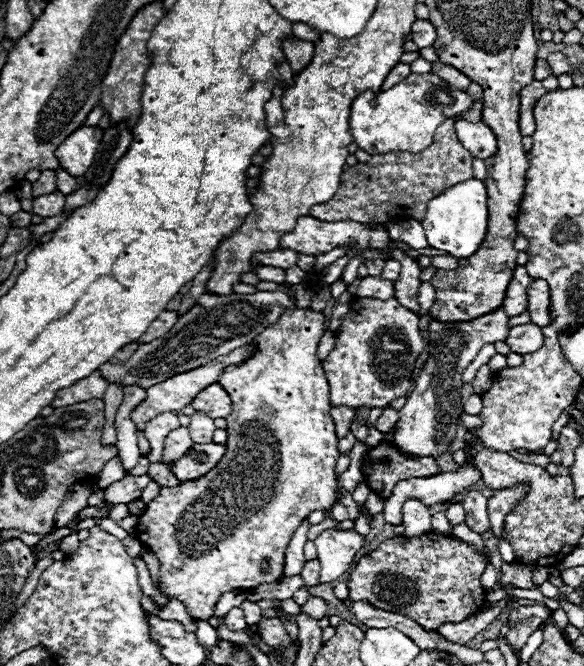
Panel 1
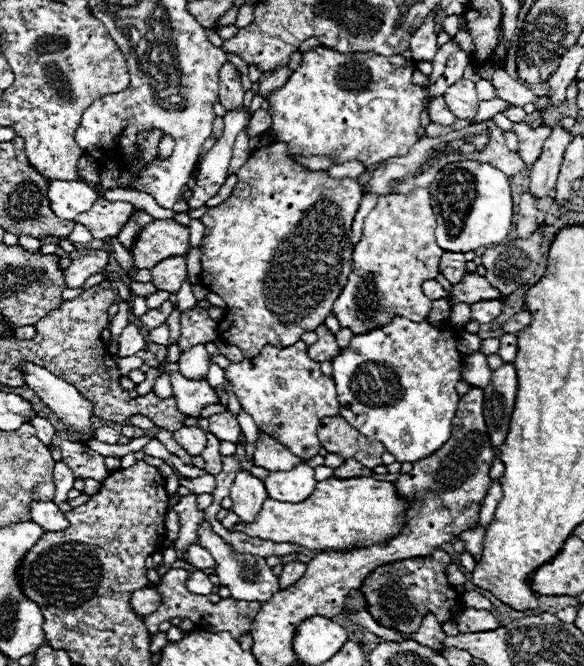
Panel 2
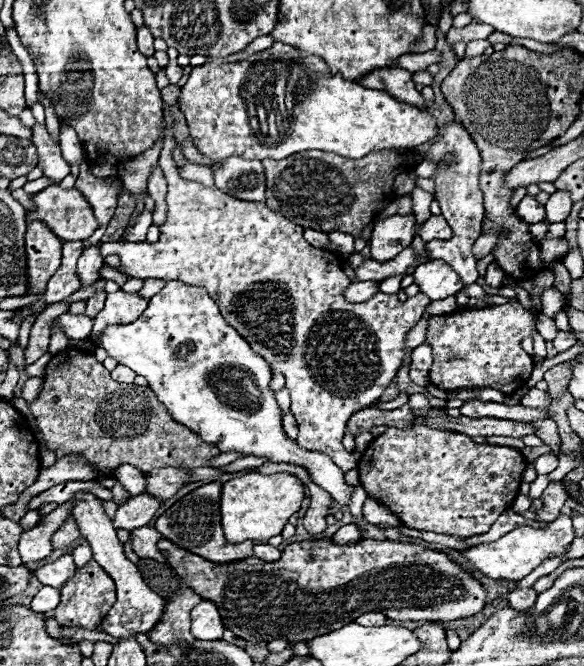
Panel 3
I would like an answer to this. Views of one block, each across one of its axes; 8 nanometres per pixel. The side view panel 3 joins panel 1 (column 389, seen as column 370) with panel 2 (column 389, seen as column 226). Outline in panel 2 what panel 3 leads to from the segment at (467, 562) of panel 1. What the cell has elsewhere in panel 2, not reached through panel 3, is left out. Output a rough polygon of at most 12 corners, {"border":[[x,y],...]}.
{"border":[[444,550],[384,564],[362,582],[384,628],[446,624],[462,596]]}

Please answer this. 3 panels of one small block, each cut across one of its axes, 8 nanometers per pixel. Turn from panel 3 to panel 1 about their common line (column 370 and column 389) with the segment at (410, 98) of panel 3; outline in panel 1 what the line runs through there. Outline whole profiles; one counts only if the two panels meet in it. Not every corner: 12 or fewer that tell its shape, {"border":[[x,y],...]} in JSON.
{"border":[[396,64],[380,90],[396,86],[410,74],[408,64]]}

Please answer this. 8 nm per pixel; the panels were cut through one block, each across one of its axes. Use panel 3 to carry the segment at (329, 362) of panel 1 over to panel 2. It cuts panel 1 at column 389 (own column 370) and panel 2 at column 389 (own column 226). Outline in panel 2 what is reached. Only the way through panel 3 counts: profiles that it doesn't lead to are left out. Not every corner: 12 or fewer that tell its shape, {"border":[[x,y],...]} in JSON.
{"border":[[428,188],[378,198],[332,310],[364,334],[428,318]]}

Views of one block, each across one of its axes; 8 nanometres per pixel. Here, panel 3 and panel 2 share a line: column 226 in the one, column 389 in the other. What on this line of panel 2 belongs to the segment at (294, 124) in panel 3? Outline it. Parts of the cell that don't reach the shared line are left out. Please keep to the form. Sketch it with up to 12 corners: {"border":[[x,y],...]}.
{"border":[[312,48],[270,94],[290,154],[366,166],[406,156],[424,100],[416,62]]}

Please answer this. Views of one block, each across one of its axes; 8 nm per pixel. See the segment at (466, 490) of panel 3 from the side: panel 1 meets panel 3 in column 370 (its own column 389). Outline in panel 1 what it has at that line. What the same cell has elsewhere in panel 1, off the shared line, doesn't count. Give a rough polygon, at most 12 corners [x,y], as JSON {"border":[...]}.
{"border":[[380,442],[364,458],[364,476],[382,500],[396,482],[438,474],[430,456],[406,456]]}

